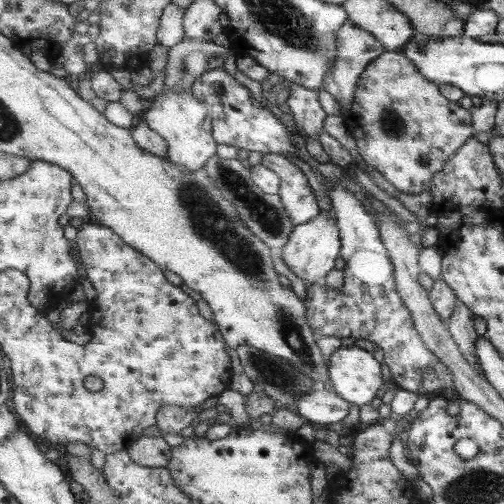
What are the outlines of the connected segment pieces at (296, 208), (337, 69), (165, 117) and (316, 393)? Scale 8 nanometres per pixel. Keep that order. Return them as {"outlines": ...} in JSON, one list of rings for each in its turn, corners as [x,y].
{"outlines":[[[[262,156],[263,166],[271,168],[280,178],[280,197],[295,226],[305,224],[321,212],[307,176],[299,171],[293,160],[283,156]]],[[[348,20],[343,25],[342,30],[337,33],[337,59],[333,61],[333,67],[325,77],[323,90],[333,94],[333,97],[337,99],[337,103],[342,107],[345,117],[348,116],[348,112],[353,108],[355,94],[363,72],[366,72],[373,60],[376,60],[385,52],[387,52],[387,49],[383,47],[383,44],[375,36],[367,32],[366,29],[359,28],[351,20]]],[[[165,88],[163,94],[154,98],[152,106],[144,115],[148,125],[170,146],[167,155],[163,157],[179,165],[183,170],[197,172],[206,166],[218,149],[218,141],[214,137],[213,116],[207,110],[207,106],[195,98],[192,90],[177,93]]],[[[314,387],[314,390],[300,396],[294,404],[299,415],[319,427],[340,425],[347,418],[350,405],[335,390],[329,391],[322,387]]]]}

